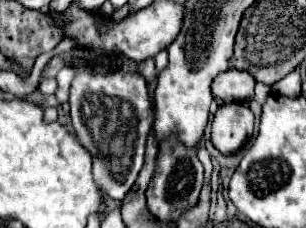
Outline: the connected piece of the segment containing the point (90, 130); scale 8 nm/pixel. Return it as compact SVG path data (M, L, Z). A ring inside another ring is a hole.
M69 58L67 66L73 66L77 70L77 78L71 84L71 120L73 128L77 132L79 142L93 154L93 176L95 182L103 188L103 192L115 200L123 200L131 186L135 184L139 170L143 166L143 156L145 156L145 142L147 134L153 124L151 116L151 104L149 104L149 94L147 94L147 82L141 74L125 74L121 70L109 72L105 76L95 74L89 70L89 66L83 60Z

